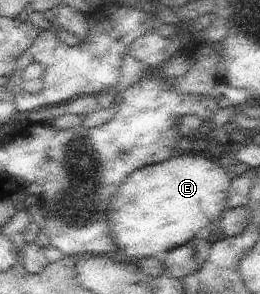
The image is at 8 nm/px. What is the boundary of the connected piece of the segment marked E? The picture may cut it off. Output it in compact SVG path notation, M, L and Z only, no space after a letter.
M192 154L170 157L153 165L135 170L119 186L118 193L110 199L107 221L117 250L125 252L128 258L150 258L162 256L192 240L199 230L210 226L222 212L231 185L228 173L214 160Z

